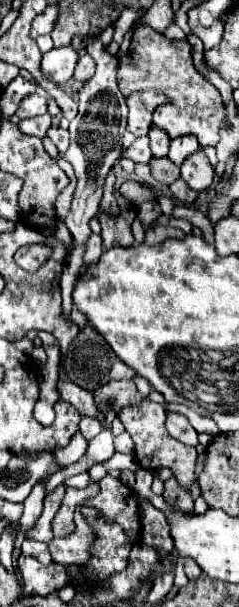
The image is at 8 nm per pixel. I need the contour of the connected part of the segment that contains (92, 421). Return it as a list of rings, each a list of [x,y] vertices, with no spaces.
[[[83,417],[81,419],[81,423],[79,423],[79,431],[81,431],[81,435],[87,439],[87,441],[91,441],[95,435],[99,435],[101,433],[101,421],[97,419],[97,417]]]

